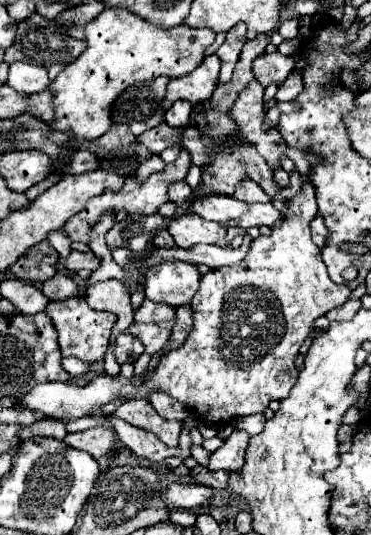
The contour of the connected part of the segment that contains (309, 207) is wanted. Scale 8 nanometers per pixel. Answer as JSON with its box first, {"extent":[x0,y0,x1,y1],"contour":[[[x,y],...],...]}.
{"extent":[18,181,350,425],"contour":[[[304,181],[302,191],[290,199],[290,205],[284,211],[282,221],[272,227],[270,237],[256,237],[250,243],[250,251],[246,259],[232,267],[220,267],[206,273],[200,281],[200,289],[192,299],[192,331],[188,333],[182,347],[166,351],[158,363],[158,367],[146,377],[132,377],[126,379],[124,375],[108,375],[96,373],[86,385],[76,385],[72,381],[48,381],[34,385],[26,397],[18,401],[18,407],[38,411],[44,417],[58,419],[58,421],[74,421],[92,415],[100,407],[114,403],[116,399],[148,399],[152,393],[162,391],[168,393],[172,399],[184,403],[196,417],[212,425],[224,425],[234,421],[240,415],[262,413],[272,399],[288,397],[290,389],[298,379],[296,357],[300,353],[302,343],[310,337],[314,329],[314,321],[326,315],[330,309],[344,305],[350,297],[350,287],[334,283],[328,273],[326,265],[322,263],[320,249],[310,239],[310,221],[318,213],[314,187]]]}

